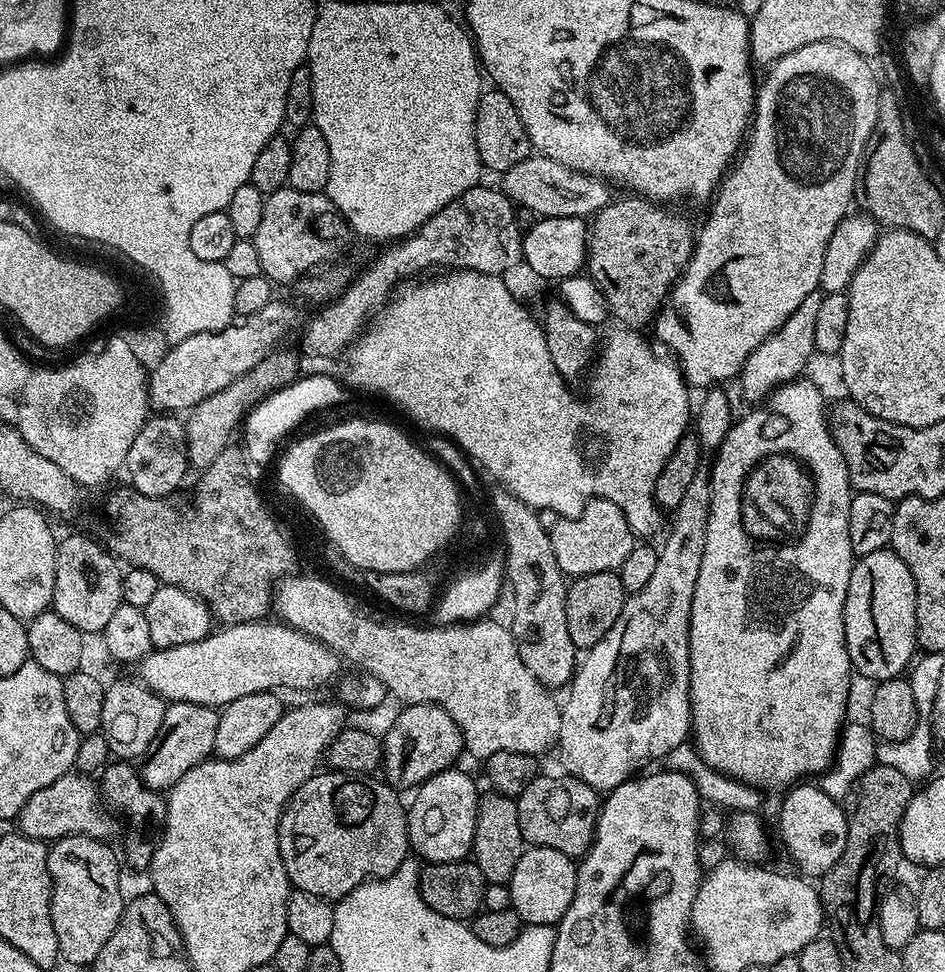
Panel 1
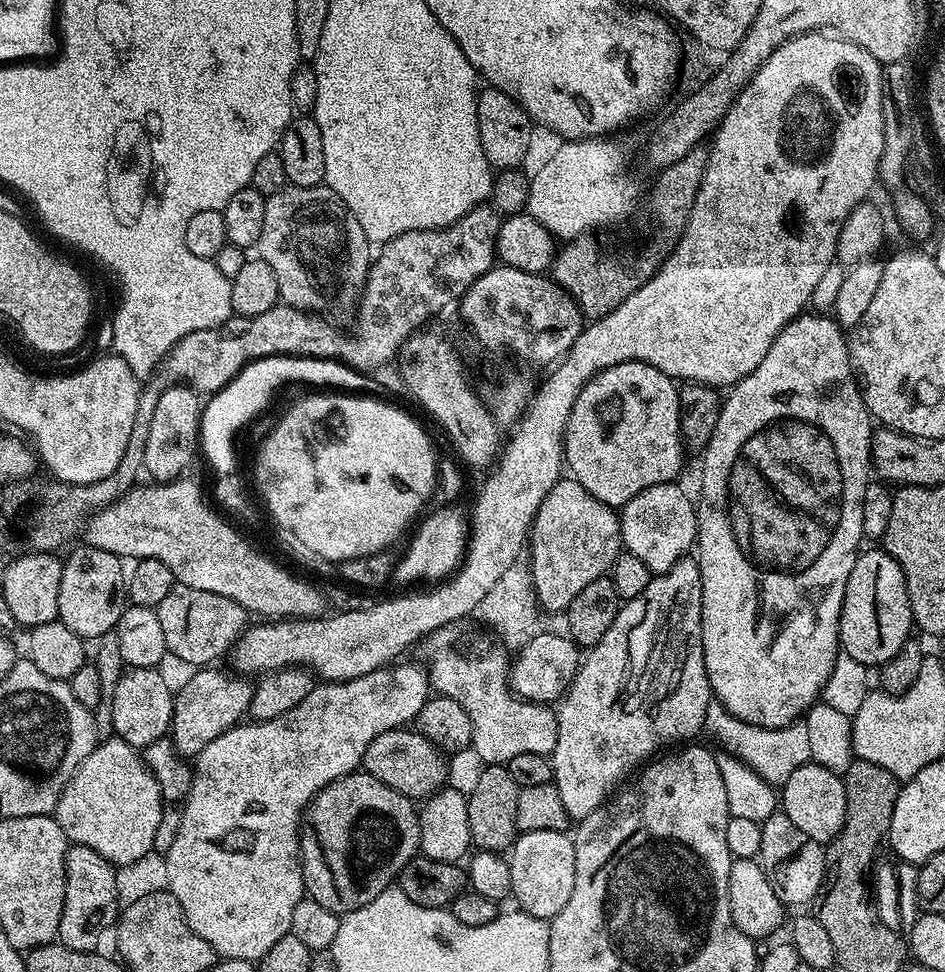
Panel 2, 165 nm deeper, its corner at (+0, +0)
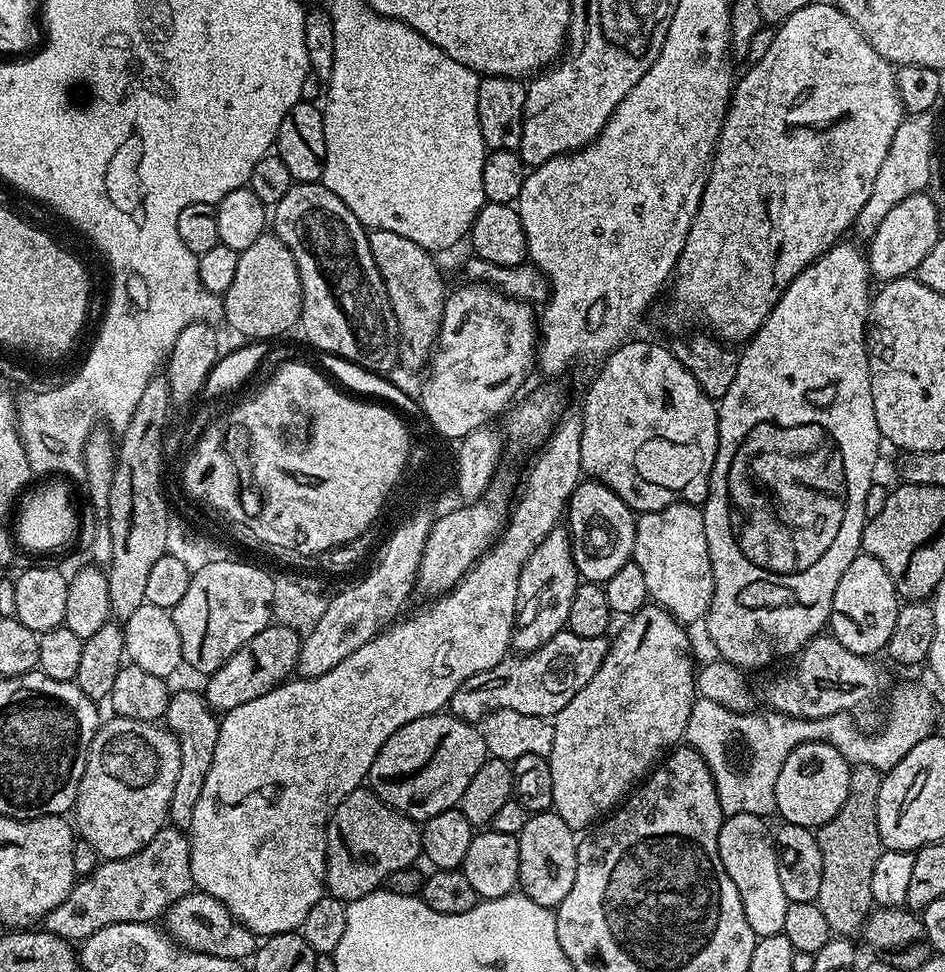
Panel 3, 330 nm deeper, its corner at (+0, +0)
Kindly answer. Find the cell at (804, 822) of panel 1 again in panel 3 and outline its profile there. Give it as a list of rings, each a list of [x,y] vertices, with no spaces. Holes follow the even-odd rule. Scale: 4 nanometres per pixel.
[[[808,740],[805,744],[799,744],[778,770],[775,811],[778,816],[780,812],[780,820],[811,830],[818,830],[830,822],[830,818],[842,810],[842,802],[846,802],[852,769],[850,761],[831,742]]]

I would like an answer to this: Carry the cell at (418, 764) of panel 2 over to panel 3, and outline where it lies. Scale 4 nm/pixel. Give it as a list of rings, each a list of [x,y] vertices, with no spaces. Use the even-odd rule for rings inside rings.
[[[448,712],[423,716],[402,726],[378,750],[368,771],[367,787],[396,812],[417,822],[457,807],[470,779],[488,759],[479,727]]]

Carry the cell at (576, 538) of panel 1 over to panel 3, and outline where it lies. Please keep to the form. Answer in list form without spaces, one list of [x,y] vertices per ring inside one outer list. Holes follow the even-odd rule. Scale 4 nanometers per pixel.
[[[554,528],[531,552],[519,575],[516,601],[516,628],[512,631],[512,648],[519,653],[541,648],[554,634],[563,631],[569,620],[571,603],[580,575],[574,566],[572,540],[567,529]]]

